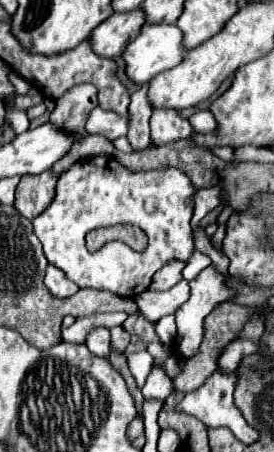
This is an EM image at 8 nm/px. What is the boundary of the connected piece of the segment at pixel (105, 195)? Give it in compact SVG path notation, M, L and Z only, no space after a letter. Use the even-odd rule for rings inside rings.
M89 157L77 161L69 171L65 171L59 181L57 181L57 193L51 205L33 219L33 231L37 239L43 245L43 253L47 261L61 271L65 271L65 277L73 283L79 285L79 289L105 289L121 297L135 297L141 291L145 291L151 283L151 277L155 275L157 269L161 269L165 263L179 259L187 261L193 253L193 233L191 233L191 217L195 209L195 185L191 179L179 171L179 169L155 169L155 171L139 171L133 173L125 167L121 167L113 157ZM119 223L131 223L141 227L147 237L149 237L149 247L143 253L133 251L121 241L115 243L105 243L95 253L89 253L85 247L85 235L93 229L99 227L109 227L109 225L119 225Z

